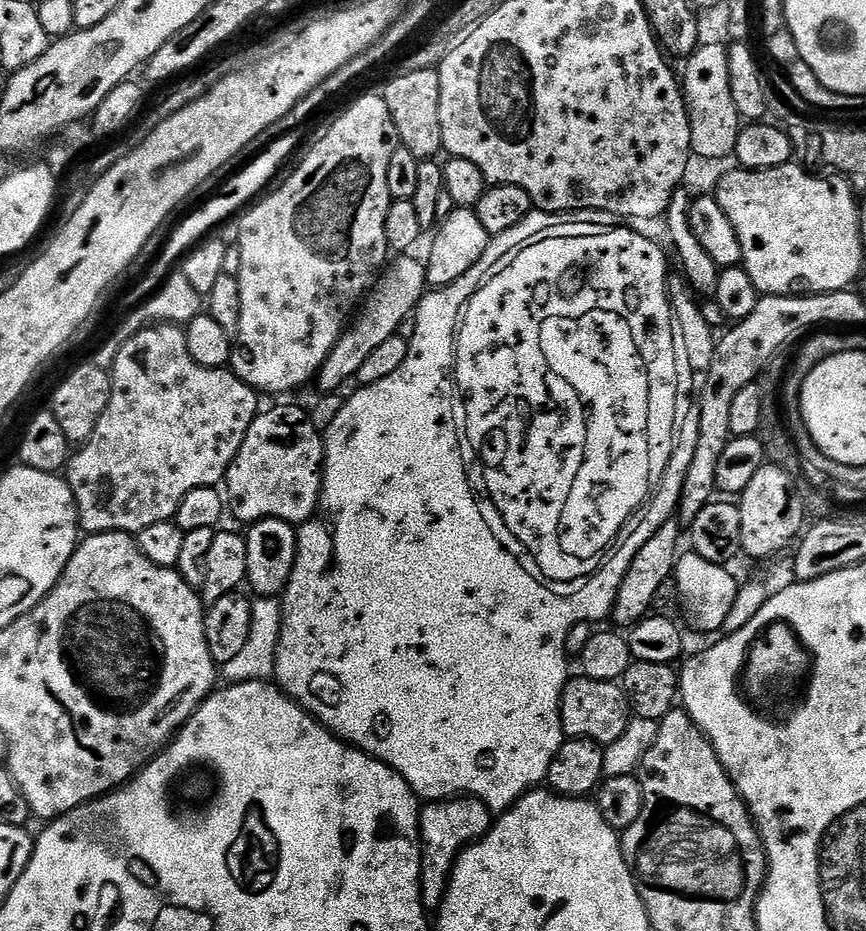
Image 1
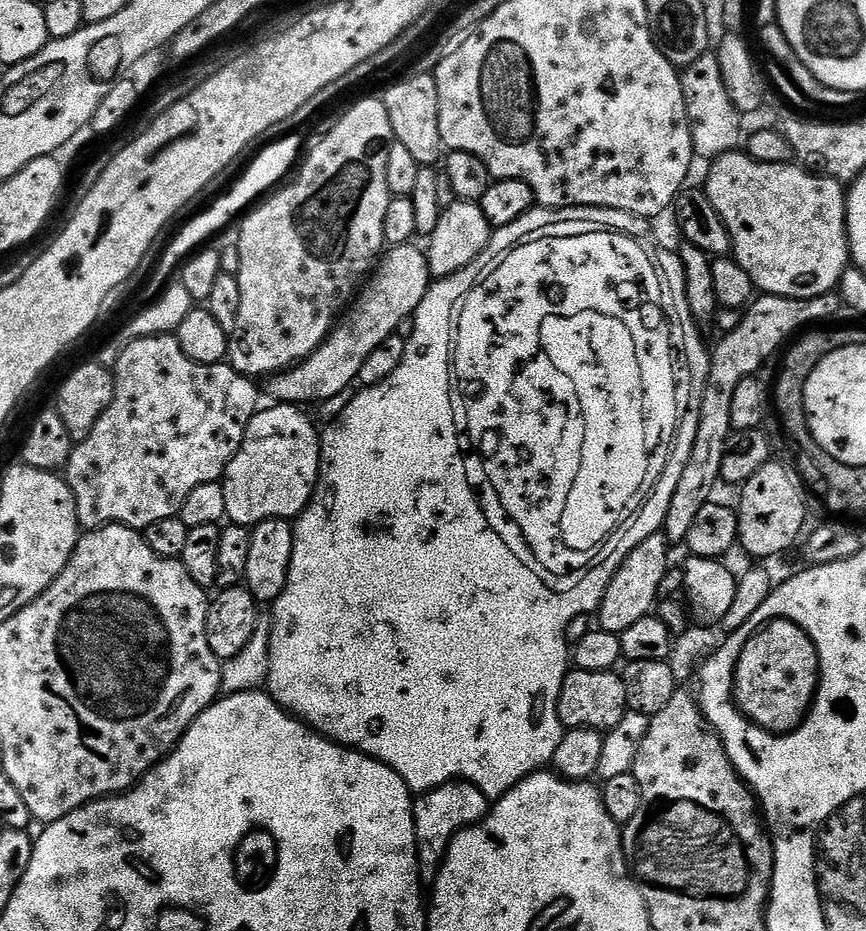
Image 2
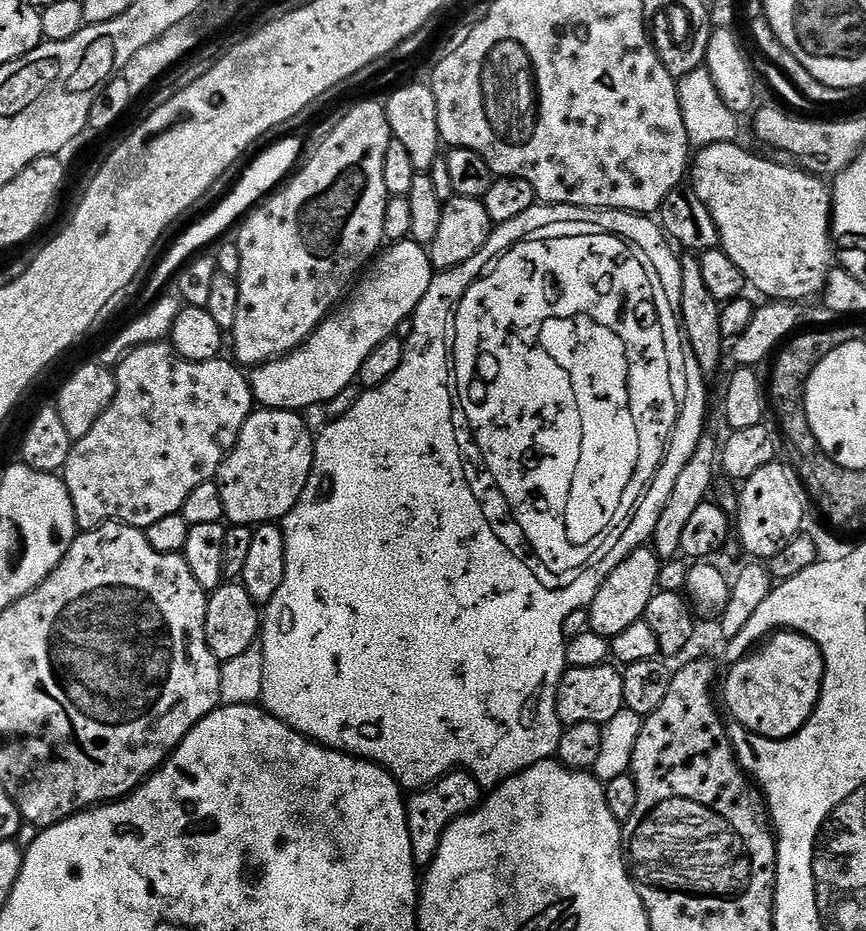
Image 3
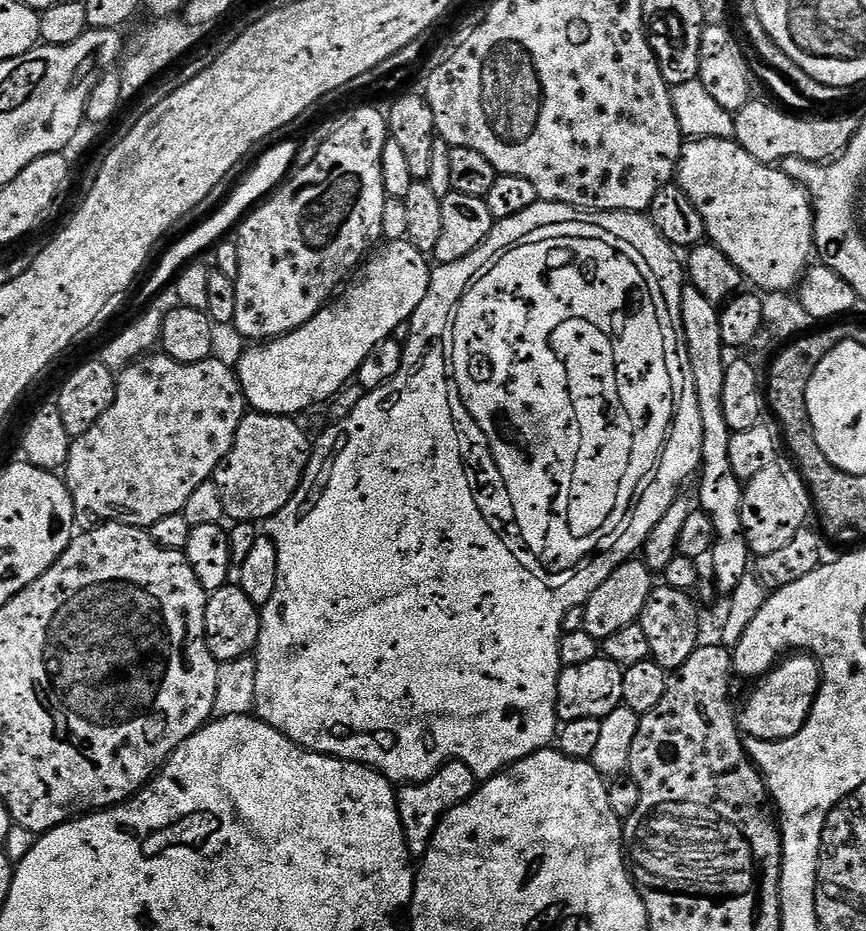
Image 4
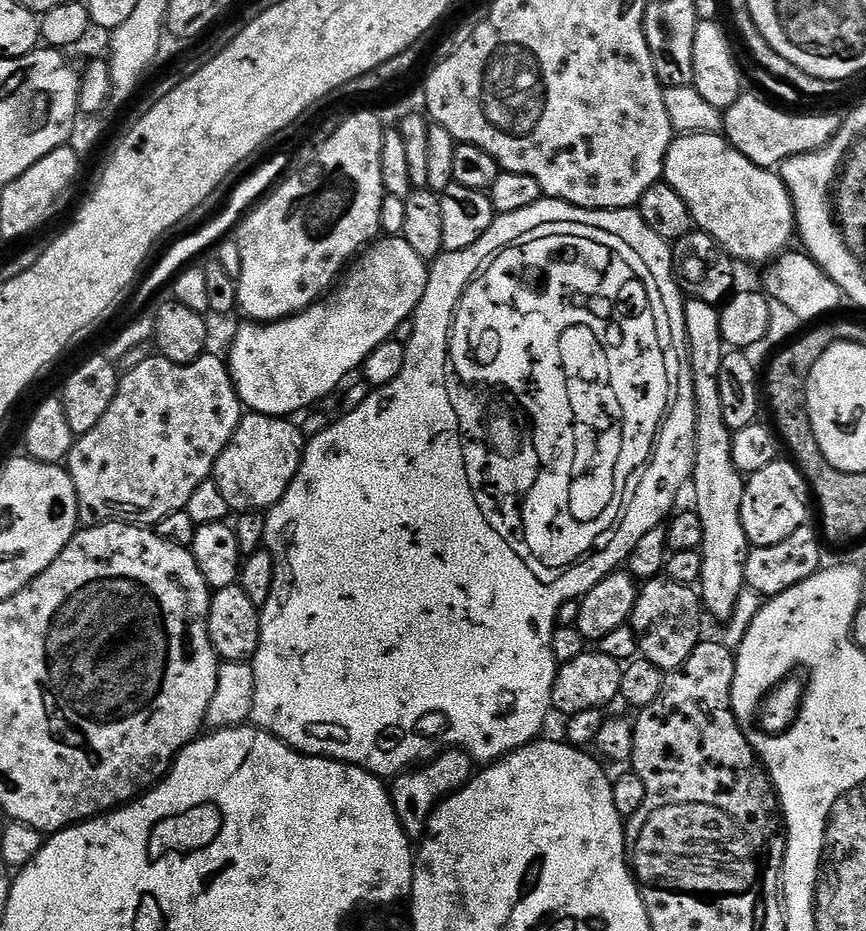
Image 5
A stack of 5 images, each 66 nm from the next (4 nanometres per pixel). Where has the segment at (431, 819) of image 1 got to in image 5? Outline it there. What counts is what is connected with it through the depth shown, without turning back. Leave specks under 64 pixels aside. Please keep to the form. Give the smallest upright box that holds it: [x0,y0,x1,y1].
[391,748,474,841]

